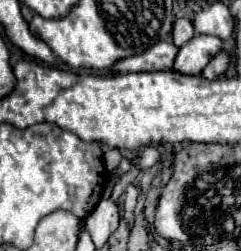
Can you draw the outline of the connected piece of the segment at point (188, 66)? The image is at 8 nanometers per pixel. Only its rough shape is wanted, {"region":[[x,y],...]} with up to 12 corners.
{"region":[[195,35],[175,59],[175,71],[199,75],[221,51],[215,35]]}

